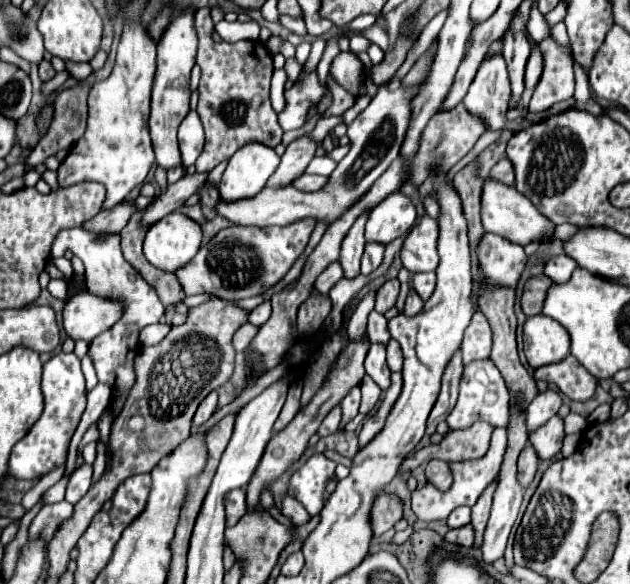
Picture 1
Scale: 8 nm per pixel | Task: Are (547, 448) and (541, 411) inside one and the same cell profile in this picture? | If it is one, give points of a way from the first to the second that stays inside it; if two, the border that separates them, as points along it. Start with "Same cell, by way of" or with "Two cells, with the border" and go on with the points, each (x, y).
Two cells, with the border (529, 432), (541, 427), (548, 419), (557, 415)

